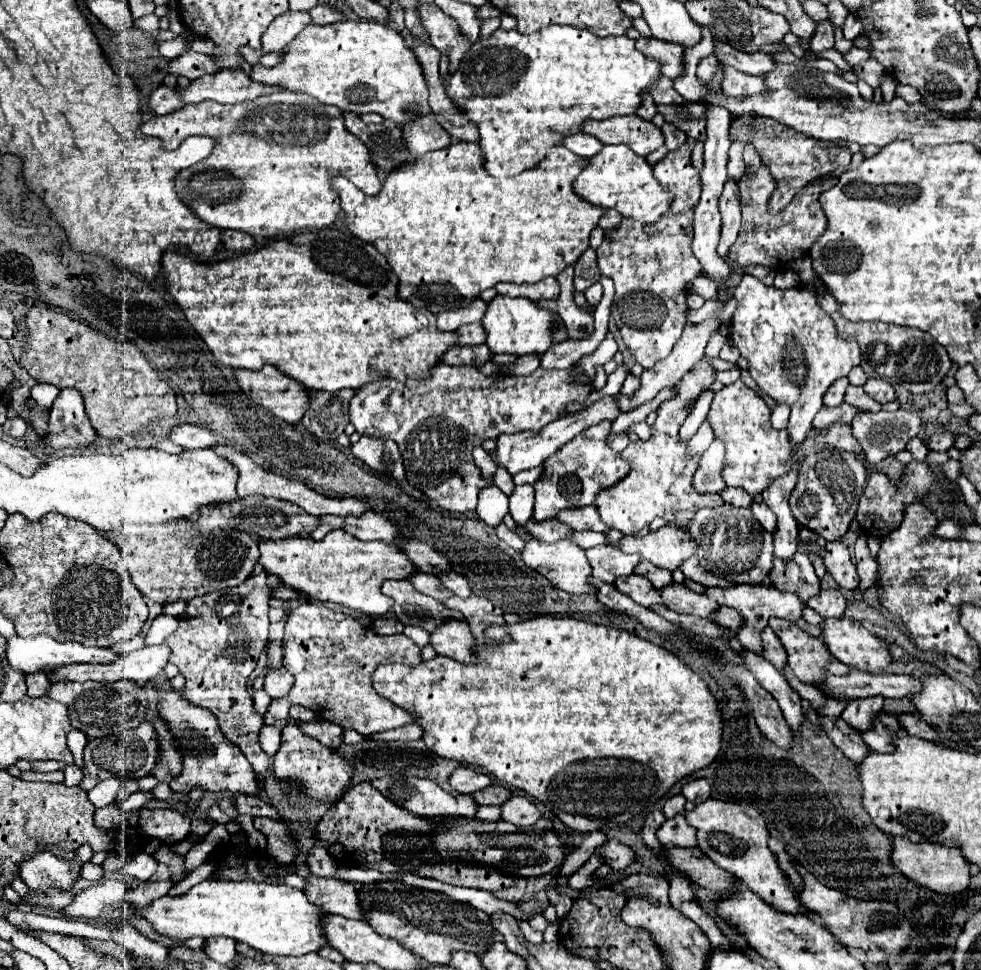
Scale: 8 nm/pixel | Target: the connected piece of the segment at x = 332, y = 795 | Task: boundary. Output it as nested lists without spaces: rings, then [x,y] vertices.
[[[285,726],[281,734],[281,748],[273,756],[273,774],[281,782],[291,780],[291,784],[299,786],[301,792],[305,792],[309,798],[333,806],[347,792],[351,778],[355,774],[355,766],[341,752],[327,748],[319,740],[305,736],[301,728]]]

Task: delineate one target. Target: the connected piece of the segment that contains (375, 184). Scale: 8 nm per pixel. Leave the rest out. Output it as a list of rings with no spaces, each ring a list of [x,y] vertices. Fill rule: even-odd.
[[[279,92],[279,100],[263,96],[253,102],[233,106],[207,100],[183,106],[181,110],[165,116],[151,116],[139,128],[147,136],[157,136],[165,150],[179,148],[189,136],[209,136],[215,140],[215,148],[209,158],[177,174],[175,188],[183,204],[189,206],[199,220],[221,230],[231,228],[247,232],[255,238],[277,238],[299,230],[319,230],[331,226],[339,214],[339,196],[329,186],[329,180],[335,174],[349,178],[365,194],[377,194],[381,188],[369,150],[361,144],[361,140],[357,140],[357,136],[347,132],[343,112],[305,94]]]

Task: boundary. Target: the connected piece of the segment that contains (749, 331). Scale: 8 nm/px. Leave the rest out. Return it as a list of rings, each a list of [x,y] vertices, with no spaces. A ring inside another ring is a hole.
[[[743,274],[741,282],[733,288],[729,288],[729,294],[737,300],[737,310],[731,320],[731,332],[729,340],[733,346],[739,348],[741,356],[749,362],[749,374],[757,382],[759,390],[765,396],[771,396],[779,404],[789,404],[791,408],[791,420],[787,424],[787,434],[791,442],[791,460],[799,460],[799,448],[807,440],[809,432],[813,430],[811,422],[815,414],[823,408],[823,394],[827,388],[849,374],[853,366],[861,362],[861,352],[857,342],[847,342],[837,338],[835,324],[829,314],[825,314],[815,300],[815,294],[805,288],[789,288],[779,290],[775,286],[765,286],[759,278]]]

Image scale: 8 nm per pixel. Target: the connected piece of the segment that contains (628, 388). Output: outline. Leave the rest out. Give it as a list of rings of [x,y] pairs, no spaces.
[[[629,374],[629,376],[625,378],[625,382],[623,382],[621,394],[623,394],[623,396],[627,396],[627,398],[633,398],[633,396],[635,396],[635,392],[637,392],[637,388],[639,388],[639,384],[641,384],[639,376],[633,376],[633,374]]]

